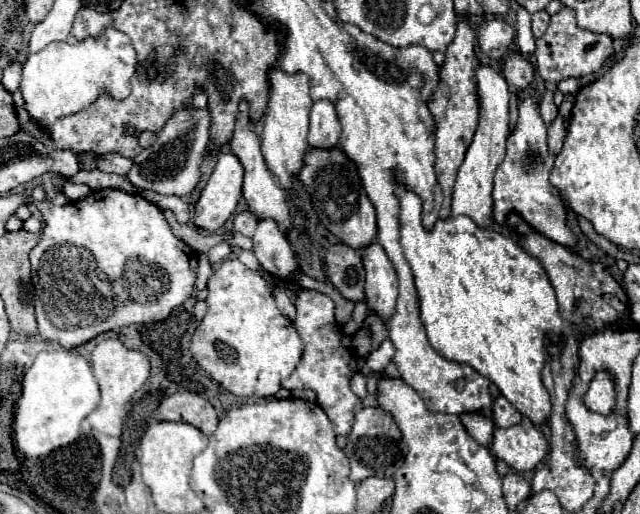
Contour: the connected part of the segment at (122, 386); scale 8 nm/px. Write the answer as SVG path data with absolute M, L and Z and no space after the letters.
M109 337L103 339L95 345L95 349L91 351L91 365L93 365L93 373L95 379L99 381L99 389L101 389L101 403L99 407L87 417L87 421L91 423L93 429L105 433L105 435L113 435L119 437L123 431L123 423L127 417L127 403L131 401L133 393L137 389L141 389L141 385L147 381L149 377L149 359L147 355L143 355L141 351L129 349L123 345L123 341L119 337Z

